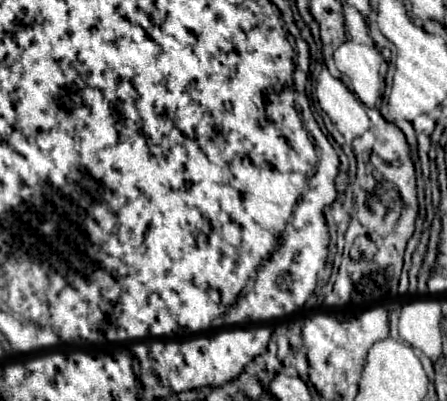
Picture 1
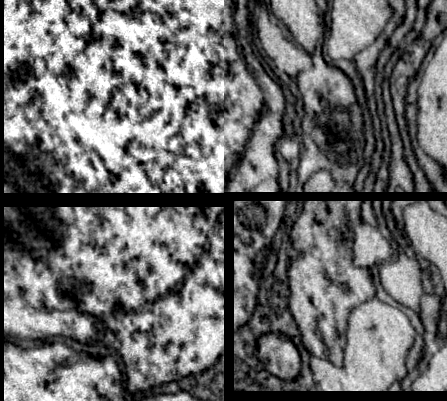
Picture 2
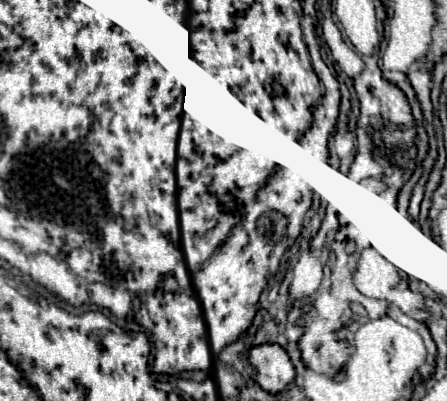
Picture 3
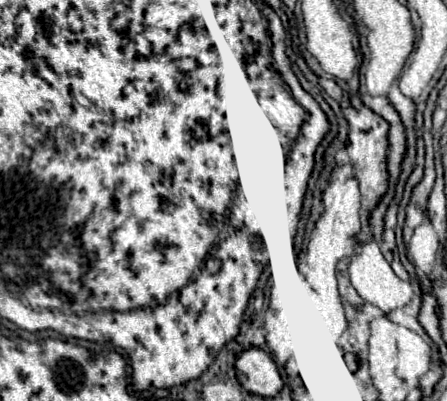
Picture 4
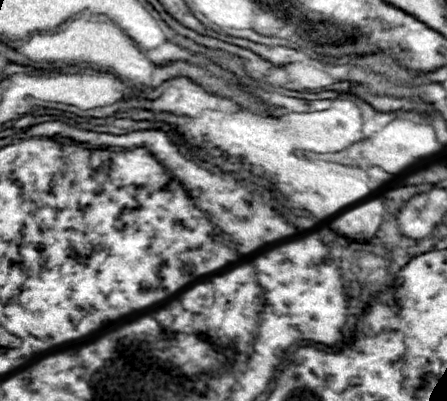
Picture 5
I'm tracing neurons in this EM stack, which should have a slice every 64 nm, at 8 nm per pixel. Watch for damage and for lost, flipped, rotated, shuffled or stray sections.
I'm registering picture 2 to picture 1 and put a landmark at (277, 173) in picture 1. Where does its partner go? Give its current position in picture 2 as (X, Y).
(225, 117)

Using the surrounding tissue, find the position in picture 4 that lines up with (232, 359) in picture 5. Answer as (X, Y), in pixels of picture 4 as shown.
(77, 298)

